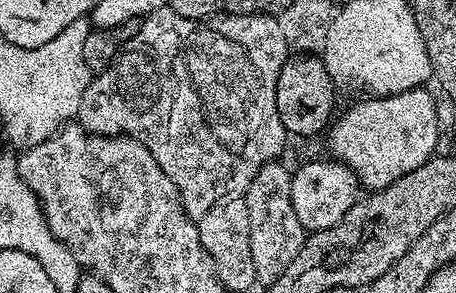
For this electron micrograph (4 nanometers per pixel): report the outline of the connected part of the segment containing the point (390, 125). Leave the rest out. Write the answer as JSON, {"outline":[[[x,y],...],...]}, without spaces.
{"outline":[[[407,88],[394,92],[391,96],[358,101],[353,108],[346,109],[344,113],[341,111],[340,121],[338,116],[327,129],[331,159],[345,164],[365,189],[390,186],[398,182],[402,174],[418,170],[418,166],[437,155],[440,116],[436,113],[436,100],[424,88]]]}

